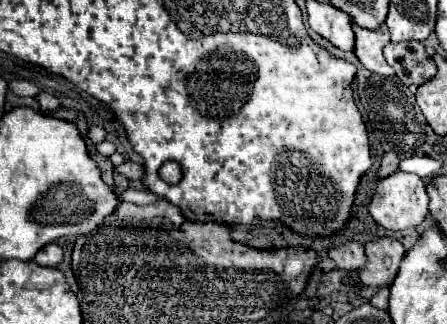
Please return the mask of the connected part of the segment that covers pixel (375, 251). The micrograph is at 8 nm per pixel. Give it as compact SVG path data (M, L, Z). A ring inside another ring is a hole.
M378 238L366 242L366 264L358 270L364 286L384 286L396 278L406 250L398 240Z

